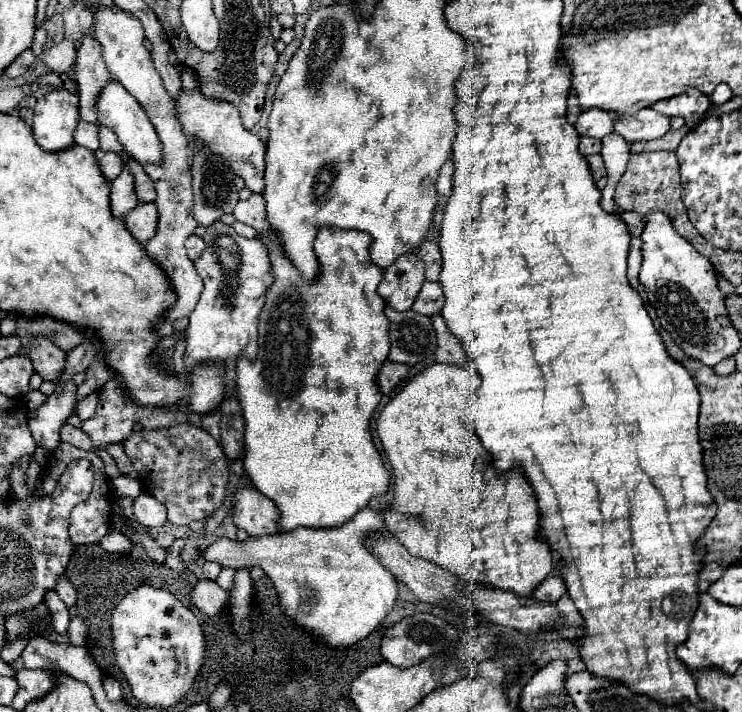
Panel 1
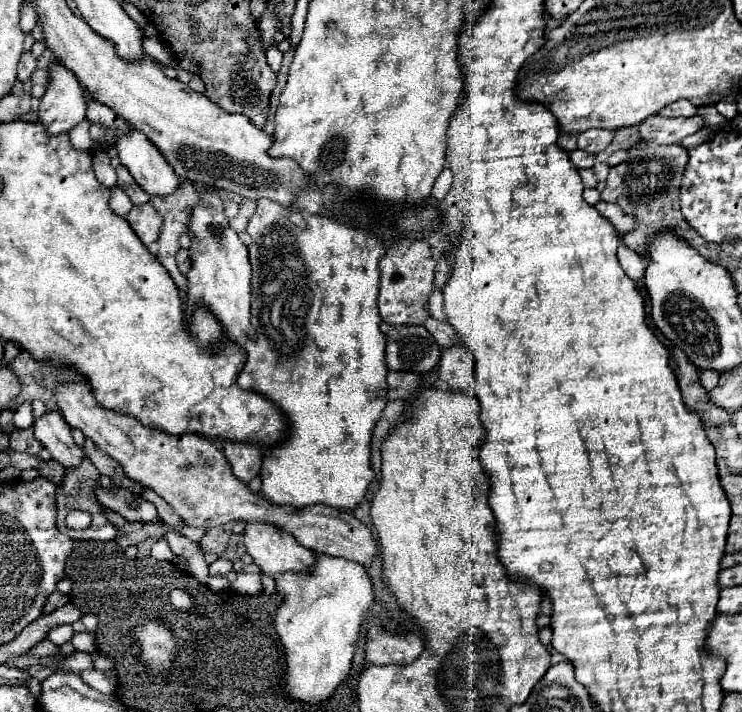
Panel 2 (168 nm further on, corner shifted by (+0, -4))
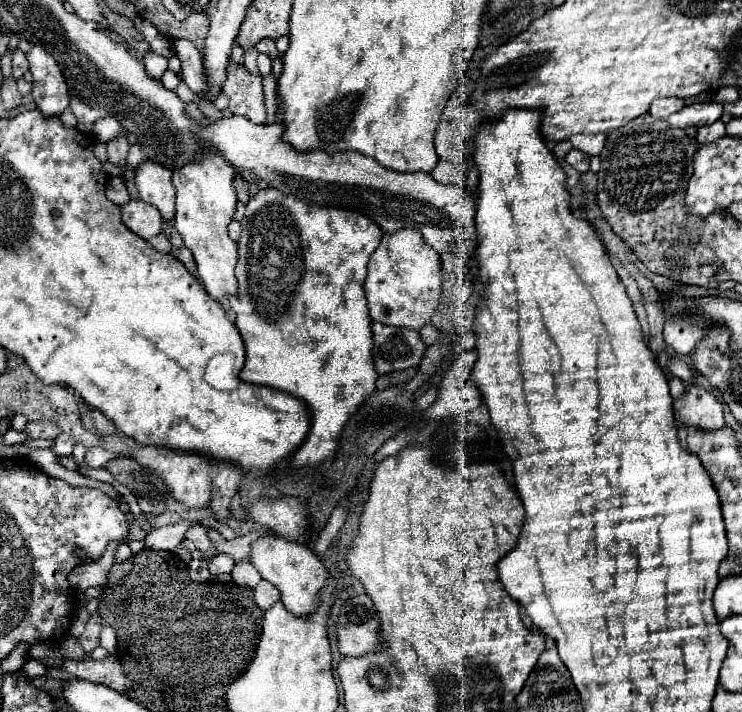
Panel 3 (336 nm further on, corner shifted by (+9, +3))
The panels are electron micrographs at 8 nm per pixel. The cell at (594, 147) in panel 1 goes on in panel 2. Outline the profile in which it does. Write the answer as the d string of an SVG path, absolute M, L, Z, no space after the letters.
M574 149L574 151L570 153L570 161L572 161L578 169L588 169L588 167L594 165L596 155L586 153L586 151L582 151L582 149Z

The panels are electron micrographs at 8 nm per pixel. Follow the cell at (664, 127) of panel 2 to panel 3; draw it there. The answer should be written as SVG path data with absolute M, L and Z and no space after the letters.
M695 102L691 106L685 106L683 110L671 114L667 118L667 122L673 126L673 128L689 128L689 126L695 126L695 128L701 128L701 126L707 126L707 124L713 124L721 118L723 114L723 104L719 102Z

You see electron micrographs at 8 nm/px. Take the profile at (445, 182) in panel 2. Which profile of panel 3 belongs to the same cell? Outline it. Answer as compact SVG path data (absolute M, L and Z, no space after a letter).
M439 160L437 168L431 172L431 176L439 184L463 184L467 178L461 164L453 164L453 162L445 162L445 160Z

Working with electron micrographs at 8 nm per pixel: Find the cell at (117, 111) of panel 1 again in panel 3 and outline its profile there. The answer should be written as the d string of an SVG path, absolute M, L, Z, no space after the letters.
M147 160L137 168L135 182L139 188L141 200L153 204L161 212L163 220L175 218L175 190L171 184L169 168Z

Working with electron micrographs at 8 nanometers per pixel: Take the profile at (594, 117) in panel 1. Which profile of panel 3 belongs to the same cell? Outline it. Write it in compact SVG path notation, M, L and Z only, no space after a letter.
M577 134L571 138L573 148L589 156L599 156L605 144L605 134Z

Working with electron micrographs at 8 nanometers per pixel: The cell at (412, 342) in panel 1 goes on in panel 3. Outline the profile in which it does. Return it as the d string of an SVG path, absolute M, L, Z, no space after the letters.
M373 322L373 364L377 374L389 374L395 370L405 370L419 366L425 344L419 338L419 332L393 328L379 322Z

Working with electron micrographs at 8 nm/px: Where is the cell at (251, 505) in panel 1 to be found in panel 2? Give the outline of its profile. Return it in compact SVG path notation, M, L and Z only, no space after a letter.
M246 523L244 545L260 571L270 577L284 571L306 573L314 561L314 553L302 547L294 535L270 523Z

